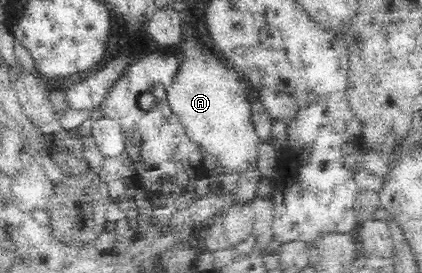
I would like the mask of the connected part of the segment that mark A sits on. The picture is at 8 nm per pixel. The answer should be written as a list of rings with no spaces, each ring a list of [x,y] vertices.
[[[186,32],[184,41],[179,45],[178,56],[182,59],[182,67],[176,74],[172,85],[167,89],[169,106],[178,119],[184,124],[188,137],[199,145],[204,153],[212,153],[217,157],[216,175],[225,173],[242,173],[248,169],[248,163],[258,161],[258,145],[262,141],[257,136],[252,123],[251,102],[248,100],[247,84],[230,66],[226,65],[218,53],[206,48],[194,32]]]

